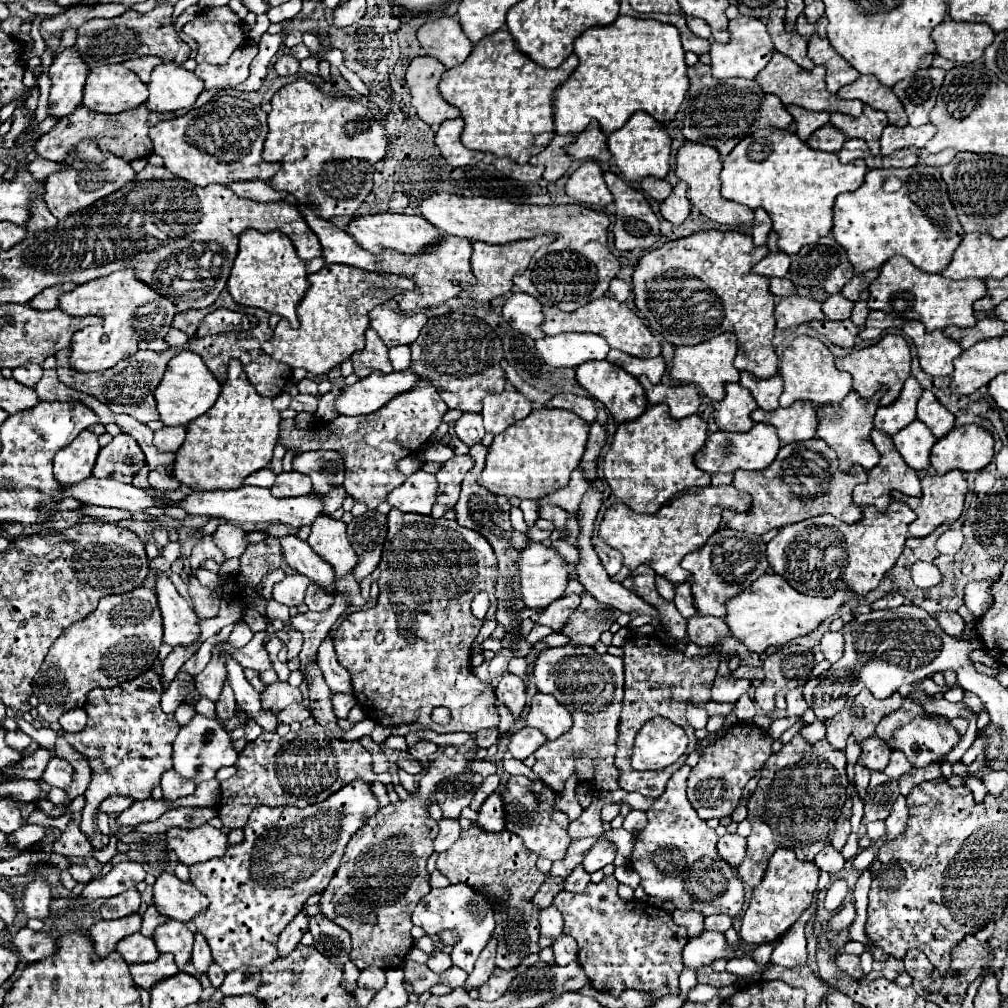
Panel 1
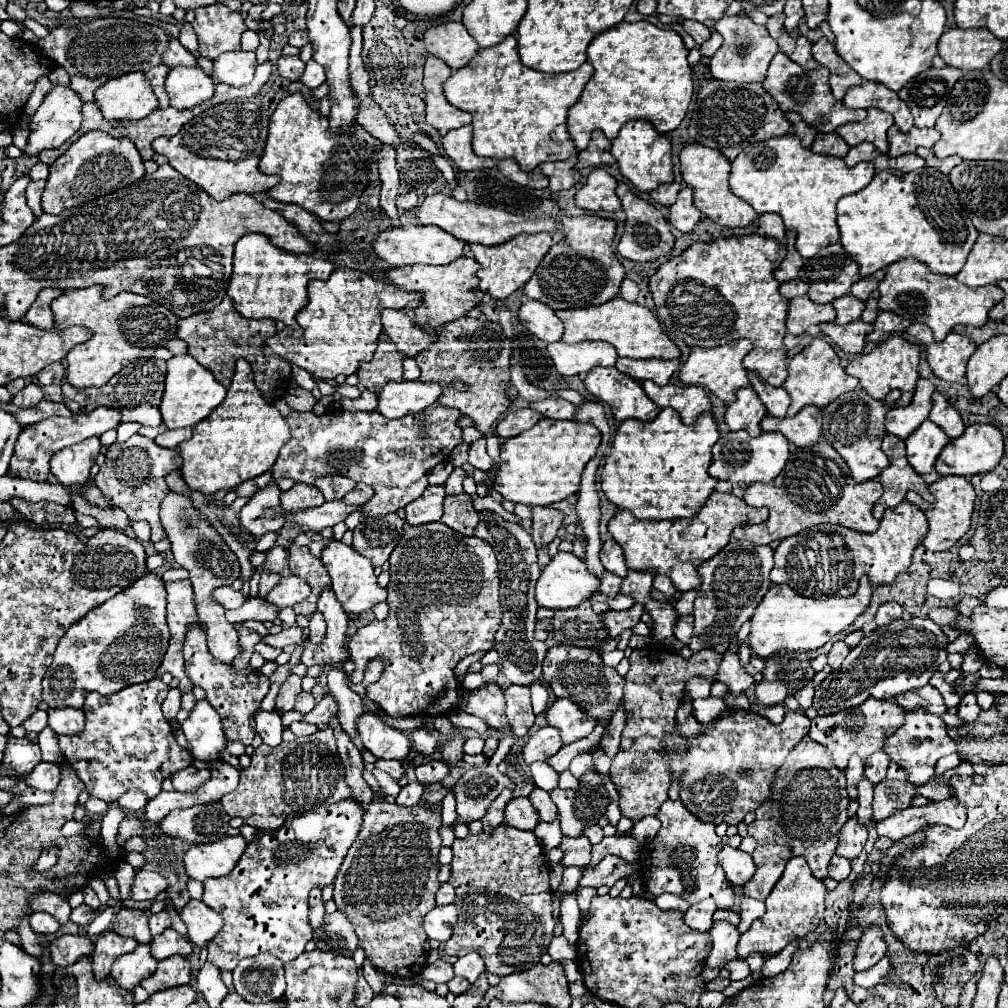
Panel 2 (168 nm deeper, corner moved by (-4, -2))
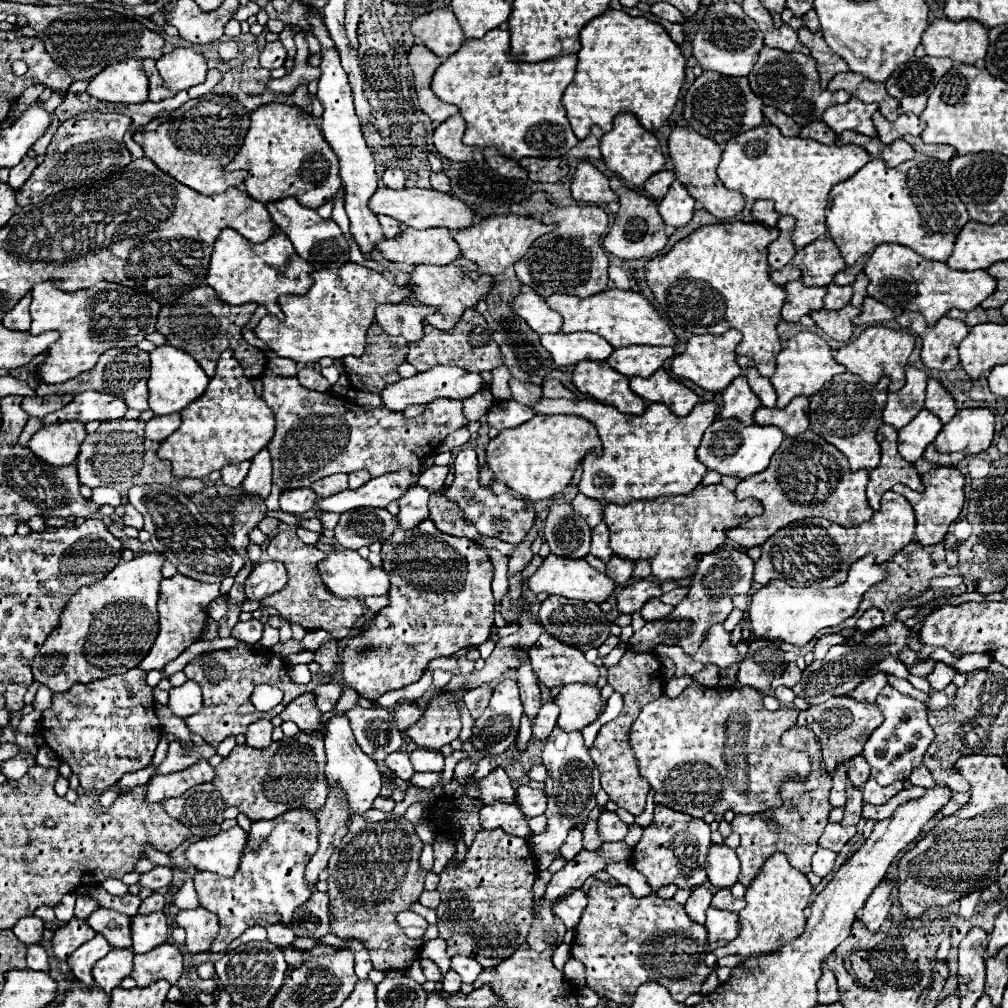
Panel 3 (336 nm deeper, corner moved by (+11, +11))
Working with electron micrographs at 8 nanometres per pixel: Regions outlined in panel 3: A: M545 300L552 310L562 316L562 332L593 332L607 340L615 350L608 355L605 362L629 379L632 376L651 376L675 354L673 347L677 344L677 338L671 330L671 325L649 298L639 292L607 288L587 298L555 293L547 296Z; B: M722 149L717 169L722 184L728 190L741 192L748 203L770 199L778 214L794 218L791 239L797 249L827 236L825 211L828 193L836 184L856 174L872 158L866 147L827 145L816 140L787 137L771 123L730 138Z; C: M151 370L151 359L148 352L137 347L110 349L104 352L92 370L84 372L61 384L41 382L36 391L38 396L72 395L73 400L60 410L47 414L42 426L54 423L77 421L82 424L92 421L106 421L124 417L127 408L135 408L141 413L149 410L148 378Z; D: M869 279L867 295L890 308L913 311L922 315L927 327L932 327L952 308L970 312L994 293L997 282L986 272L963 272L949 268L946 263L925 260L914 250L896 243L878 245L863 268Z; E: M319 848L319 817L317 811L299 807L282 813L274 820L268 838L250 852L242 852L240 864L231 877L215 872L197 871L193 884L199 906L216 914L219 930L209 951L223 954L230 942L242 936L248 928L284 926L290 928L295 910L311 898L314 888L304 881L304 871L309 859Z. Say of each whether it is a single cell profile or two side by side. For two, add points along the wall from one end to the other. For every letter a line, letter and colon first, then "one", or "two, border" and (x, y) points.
A: two, border (672, 347), (633, 344), (620, 346), (615, 349)
B: one
C: two, border (72, 396), (87, 390), (103, 391), (117, 395), (127, 407)
D: one
E: one

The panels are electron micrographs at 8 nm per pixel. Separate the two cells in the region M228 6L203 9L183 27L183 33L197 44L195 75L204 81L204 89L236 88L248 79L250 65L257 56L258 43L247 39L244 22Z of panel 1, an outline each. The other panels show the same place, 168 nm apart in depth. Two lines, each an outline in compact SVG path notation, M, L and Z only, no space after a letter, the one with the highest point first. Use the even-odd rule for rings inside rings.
M228 6L212 7L186 23L182 30L197 44L197 64L224 64L247 41L244 22L237 16Z
M247 39L224 64L198 63L195 75L204 81L205 90L221 89L224 92L227 88L236 88L248 79L250 65L257 52L258 43Z

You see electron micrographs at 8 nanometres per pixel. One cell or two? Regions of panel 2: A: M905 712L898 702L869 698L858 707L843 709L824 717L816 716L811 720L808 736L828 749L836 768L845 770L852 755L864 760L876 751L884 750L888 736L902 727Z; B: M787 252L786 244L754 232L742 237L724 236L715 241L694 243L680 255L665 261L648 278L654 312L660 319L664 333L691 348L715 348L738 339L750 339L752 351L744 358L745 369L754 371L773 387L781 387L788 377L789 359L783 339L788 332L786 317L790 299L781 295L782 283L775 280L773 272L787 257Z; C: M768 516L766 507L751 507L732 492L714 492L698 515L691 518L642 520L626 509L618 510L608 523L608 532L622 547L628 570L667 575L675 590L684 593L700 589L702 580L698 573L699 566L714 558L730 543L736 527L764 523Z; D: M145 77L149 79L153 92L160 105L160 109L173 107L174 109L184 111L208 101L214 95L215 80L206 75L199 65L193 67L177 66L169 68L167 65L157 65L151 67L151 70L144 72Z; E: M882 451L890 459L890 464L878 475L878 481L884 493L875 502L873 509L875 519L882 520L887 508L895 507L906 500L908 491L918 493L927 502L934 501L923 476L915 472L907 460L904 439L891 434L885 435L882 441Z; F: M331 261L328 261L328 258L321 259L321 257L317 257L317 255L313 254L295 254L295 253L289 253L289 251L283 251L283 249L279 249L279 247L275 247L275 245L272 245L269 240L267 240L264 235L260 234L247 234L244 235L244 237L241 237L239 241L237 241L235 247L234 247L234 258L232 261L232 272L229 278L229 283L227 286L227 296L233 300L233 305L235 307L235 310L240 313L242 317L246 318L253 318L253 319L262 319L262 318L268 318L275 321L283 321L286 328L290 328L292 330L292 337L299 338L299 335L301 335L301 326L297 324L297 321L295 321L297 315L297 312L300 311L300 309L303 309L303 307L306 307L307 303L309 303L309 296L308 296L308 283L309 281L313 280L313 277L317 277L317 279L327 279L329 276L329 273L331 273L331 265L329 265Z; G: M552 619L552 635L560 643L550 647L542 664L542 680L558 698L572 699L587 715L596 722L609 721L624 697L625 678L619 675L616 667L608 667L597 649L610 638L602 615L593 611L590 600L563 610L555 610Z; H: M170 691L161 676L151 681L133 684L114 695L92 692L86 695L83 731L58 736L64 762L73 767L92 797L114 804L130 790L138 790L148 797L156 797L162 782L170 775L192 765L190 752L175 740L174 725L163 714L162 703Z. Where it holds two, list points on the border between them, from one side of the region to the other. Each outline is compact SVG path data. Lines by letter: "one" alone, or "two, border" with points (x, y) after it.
A: one
B: one
C: one
D: two, border (171, 68), (164, 82), (170, 106)
E: one
F: one
G: two, border (560, 644), (588, 647), (593, 650)
H: one

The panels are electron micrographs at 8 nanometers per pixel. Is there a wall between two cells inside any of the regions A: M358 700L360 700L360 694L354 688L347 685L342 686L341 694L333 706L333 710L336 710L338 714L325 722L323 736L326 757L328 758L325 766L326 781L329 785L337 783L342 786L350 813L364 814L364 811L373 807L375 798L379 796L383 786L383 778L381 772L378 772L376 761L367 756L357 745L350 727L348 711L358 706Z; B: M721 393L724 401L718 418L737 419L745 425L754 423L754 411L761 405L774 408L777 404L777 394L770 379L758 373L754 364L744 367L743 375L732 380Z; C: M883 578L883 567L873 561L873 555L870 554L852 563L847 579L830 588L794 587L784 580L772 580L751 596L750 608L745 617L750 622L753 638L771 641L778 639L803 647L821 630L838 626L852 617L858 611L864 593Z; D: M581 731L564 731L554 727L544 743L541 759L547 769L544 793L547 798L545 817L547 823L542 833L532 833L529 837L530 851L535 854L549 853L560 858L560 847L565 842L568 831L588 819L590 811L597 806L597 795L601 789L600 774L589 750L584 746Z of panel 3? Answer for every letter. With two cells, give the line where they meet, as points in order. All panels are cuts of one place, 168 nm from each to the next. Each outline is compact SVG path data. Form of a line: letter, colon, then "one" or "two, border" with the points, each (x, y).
A: one
B: two, border (743, 374), (751, 391), (761, 404)
C: one
D: one

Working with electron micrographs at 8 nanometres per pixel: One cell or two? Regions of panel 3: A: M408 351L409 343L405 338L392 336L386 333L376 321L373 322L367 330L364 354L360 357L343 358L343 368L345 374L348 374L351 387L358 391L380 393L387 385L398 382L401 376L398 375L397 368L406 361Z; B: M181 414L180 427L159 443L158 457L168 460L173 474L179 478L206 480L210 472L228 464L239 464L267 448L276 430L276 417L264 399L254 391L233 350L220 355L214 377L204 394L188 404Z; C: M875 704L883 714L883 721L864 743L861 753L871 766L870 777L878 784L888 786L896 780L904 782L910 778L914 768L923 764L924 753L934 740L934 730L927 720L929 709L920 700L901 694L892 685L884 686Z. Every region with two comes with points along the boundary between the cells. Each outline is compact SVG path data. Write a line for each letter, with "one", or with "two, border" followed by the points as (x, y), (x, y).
A: one
B: one
C: one

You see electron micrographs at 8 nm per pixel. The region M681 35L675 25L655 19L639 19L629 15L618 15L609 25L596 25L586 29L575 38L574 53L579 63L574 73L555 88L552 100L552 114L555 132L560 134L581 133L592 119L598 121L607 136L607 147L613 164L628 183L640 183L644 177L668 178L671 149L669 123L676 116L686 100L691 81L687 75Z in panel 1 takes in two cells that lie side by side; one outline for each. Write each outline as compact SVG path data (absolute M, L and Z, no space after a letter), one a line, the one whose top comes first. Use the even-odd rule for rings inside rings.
M618 15L609 25L596 25L586 29L574 41L574 53L579 58L577 68L553 92L552 114L555 132L578 134L587 128L592 119L596 119L603 133L608 136L621 128L631 115L638 111L649 113L660 123L671 123L685 102L691 85L687 75L685 52L677 27L655 19Z
M638 111L633 113L631 118L626 123L613 131L607 136L607 147L611 152L613 164L617 168L628 183L640 183L644 177L658 177L658 179L668 178L670 173L669 157L674 152L674 147L671 149L671 137L669 137L669 125L660 123L649 113Z

